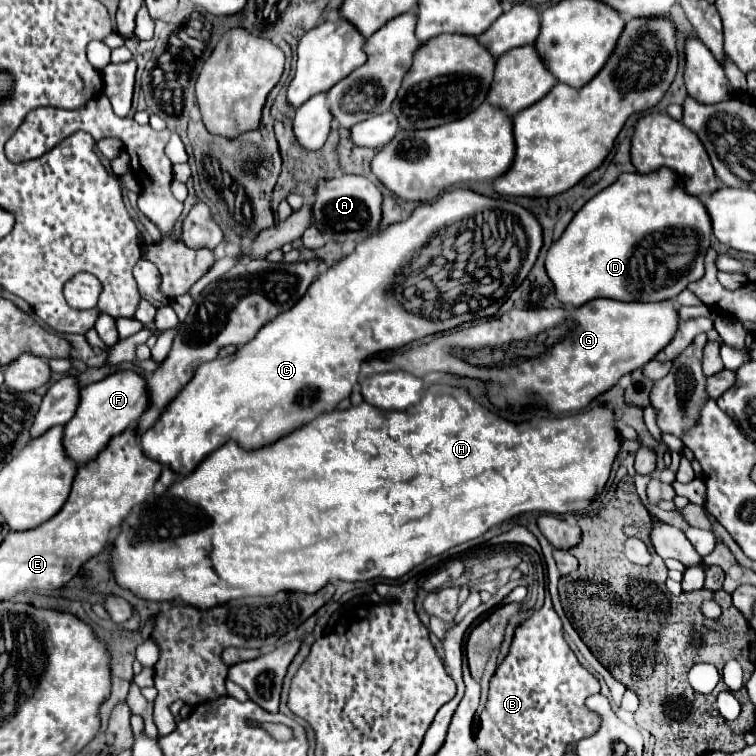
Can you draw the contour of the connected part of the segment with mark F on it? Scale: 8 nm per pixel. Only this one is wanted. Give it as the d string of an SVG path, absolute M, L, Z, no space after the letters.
M119 370L103 378L101 382L89 384L81 390L81 402L75 416L65 424L65 452L77 466L93 460L113 436L125 432L135 424L141 414L149 408L149 390L145 376L133 370Z

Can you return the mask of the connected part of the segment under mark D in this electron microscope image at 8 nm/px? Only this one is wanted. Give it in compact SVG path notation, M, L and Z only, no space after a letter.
M661 168L651 174L621 174L611 188L591 198L571 220L563 236L553 242L545 258L545 270L555 284L557 300L575 308L595 298L619 302L663 302L673 300L687 284L703 276L703 256L711 240L711 220L703 202L683 190L679 176Z

